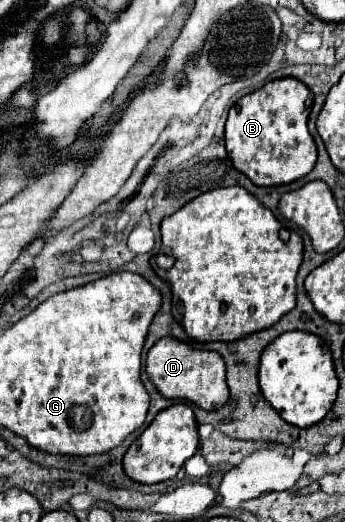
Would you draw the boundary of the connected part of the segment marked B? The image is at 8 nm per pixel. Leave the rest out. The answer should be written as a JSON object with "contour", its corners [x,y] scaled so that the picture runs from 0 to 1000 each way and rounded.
{"contour":[[[812,149],[771,157],[754,172],[736,172],[696,188],[655,230],[655,287],[678,318],[707,330],[742,356],[812,356],[841,352],[887,337],[916,314],[916,276],[893,253],[893,222],[904,211],[904,176],[881,157],[858,149]]]}

